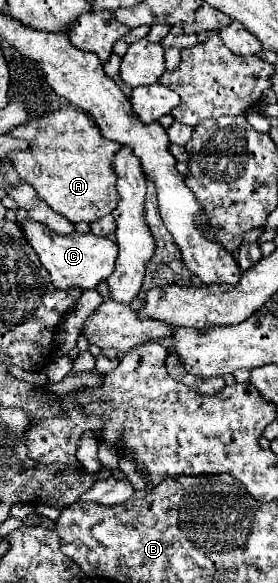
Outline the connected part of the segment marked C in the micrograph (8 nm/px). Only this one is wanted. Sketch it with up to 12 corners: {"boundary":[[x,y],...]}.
{"boundary":[[31,218],[21,232],[61,288],[91,290],[115,270],[117,244],[59,236]]}

